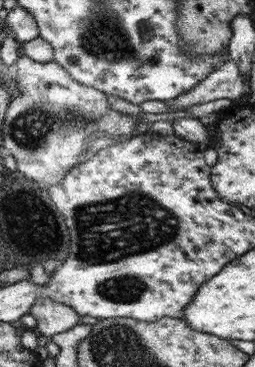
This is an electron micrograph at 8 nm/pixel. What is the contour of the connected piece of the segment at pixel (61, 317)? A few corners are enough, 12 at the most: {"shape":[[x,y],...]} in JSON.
{"shape":[[51,298],[35,301],[35,331],[54,337],[79,324],[79,314]]}

